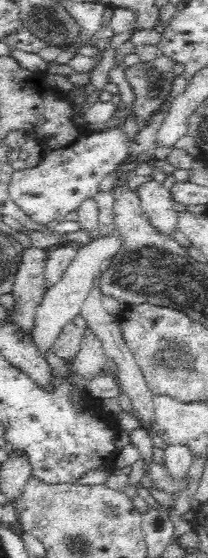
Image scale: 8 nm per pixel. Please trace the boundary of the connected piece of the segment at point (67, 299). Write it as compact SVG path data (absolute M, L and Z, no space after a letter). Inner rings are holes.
M118 229L98 237L97 240L88 243L88 245L82 245L75 258L61 273L58 281L55 281L55 284L45 290L43 301L35 314L35 326L31 333L31 340L34 342L40 357L45 358L48 355L48 351L54 347L56 339L62 333L62 329L68 323L72 323L77 315L80 315L84 301L92 287L94 276L101 272L100 265L102 265L102 261L104 259L111 260L123 249L122 245L123 238Z

